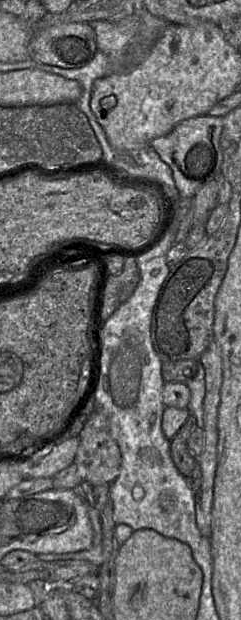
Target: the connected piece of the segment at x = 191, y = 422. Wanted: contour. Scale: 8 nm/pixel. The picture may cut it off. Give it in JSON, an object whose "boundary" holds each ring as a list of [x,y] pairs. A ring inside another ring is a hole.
{"boundary":[[[189,415],[177,434],[170,440],[170,455],[174,465],[186,479],[192,477],[196,458],[188,448],[188,439],[191,433],[197,428],[196,418]]]}

